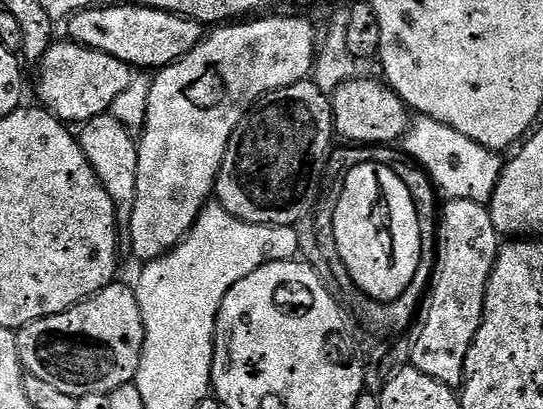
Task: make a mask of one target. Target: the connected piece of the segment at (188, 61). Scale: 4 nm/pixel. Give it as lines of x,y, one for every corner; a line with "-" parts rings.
266,16
252,19
250,22
231,22
226,26
216,27
212,31
215,33
212,36
210,33
192,52
185,54
185,58
181,58
177,63
170,64
168,68
162,69
152,79
151,89
147,95
147,117
141,129
143,137
140,135
137,140
139,145
139,157
137,158
137,202
133,202
133,214
129,221
129,231
131,233
130,251
132,253
135,252
139,262
161,258
166,252
176,248
187,237
187,231
195,225
197,218
203,212
204,206
212,199
215,190
215,179
219,173
221,162
225,158
227,143
233,134
233,130
237,130
243,115
265,94
269,94
273,90
281,90
285,86
293,86
312,75
317,55
317,32
315,36
314,26
309,21
302,20
299,16

